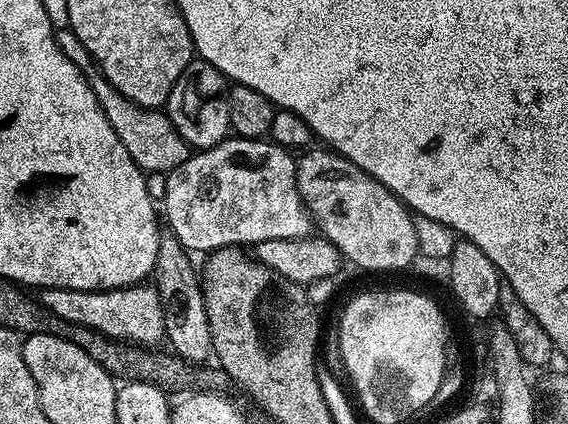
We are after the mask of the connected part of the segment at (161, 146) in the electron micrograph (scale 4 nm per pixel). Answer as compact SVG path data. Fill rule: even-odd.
M70 29L55 30L54 38L58 41L60 52L64 52L64 56L68 56L68 60L72 60L72 64L76 64L76 68L80 68L80 72L88 80L104 116L108 116L108 124L112 124L112 132L120 136L120 144L128 148L128 156L132 156L134 163L150 176L165 176L171 170L180 168L180 164L185 158L190 157L192 150L176 132L168 115L161 109L146 110L143 106L137 106L116 88L112 88L110 81L95 67L92 56L78 43L78 38Z

